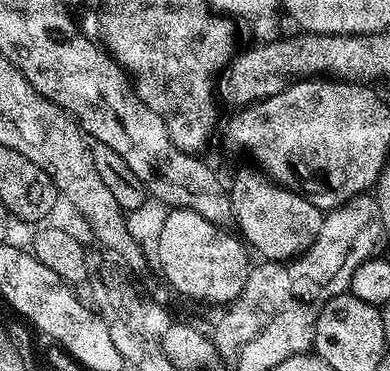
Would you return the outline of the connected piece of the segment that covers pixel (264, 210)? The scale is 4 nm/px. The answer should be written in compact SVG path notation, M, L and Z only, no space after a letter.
M255 169L252 170L242 171L230 182L232 216L239 237L253 251L256 249L261 259L269 262L283 264L299 258L310 248L310 244L314 244L324 223L324 214L295 189L272 183Z

